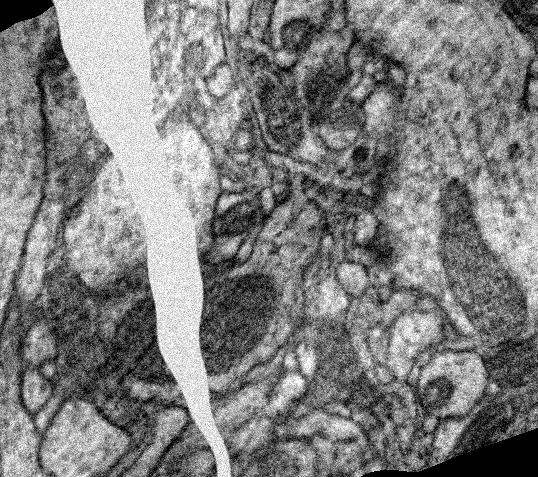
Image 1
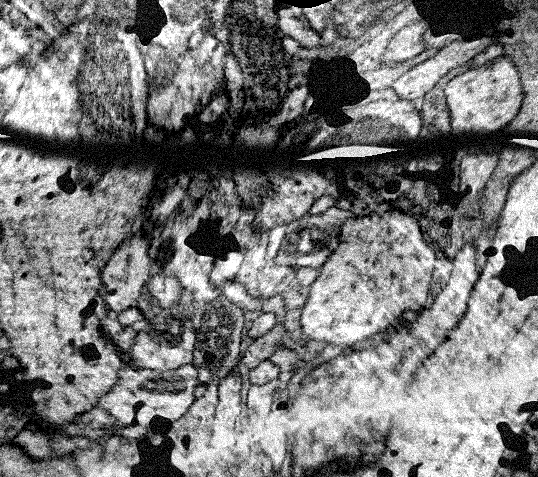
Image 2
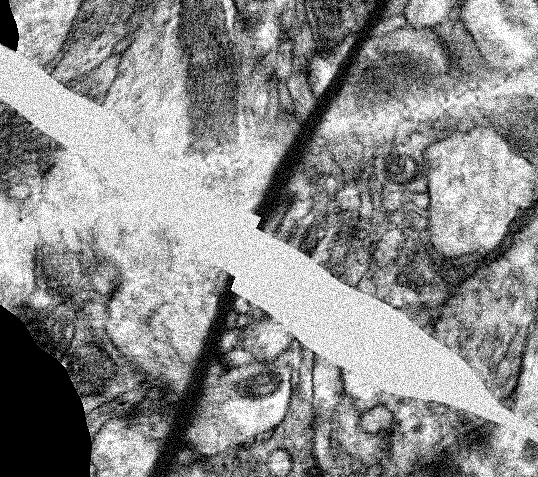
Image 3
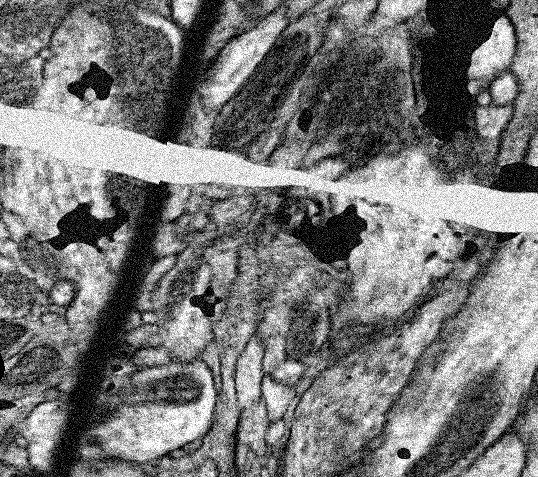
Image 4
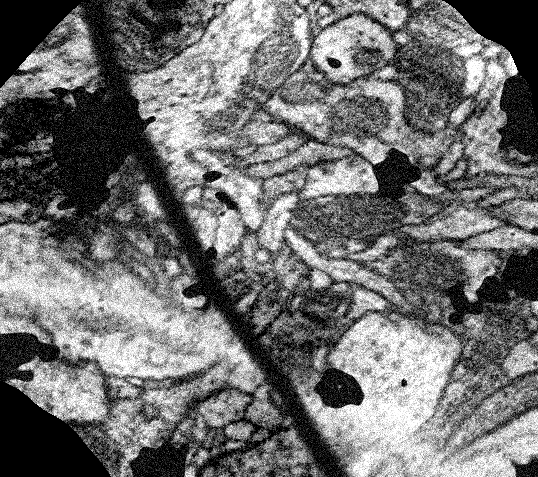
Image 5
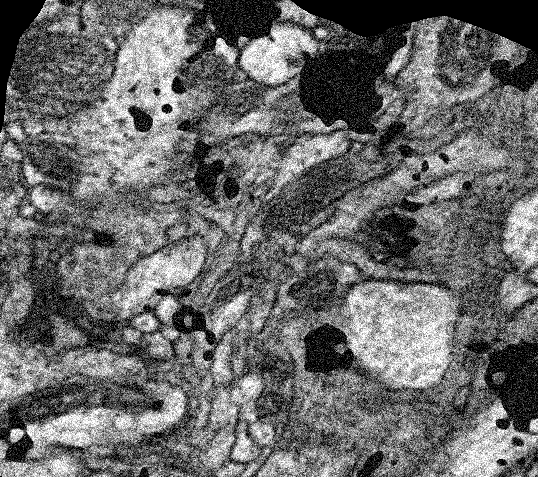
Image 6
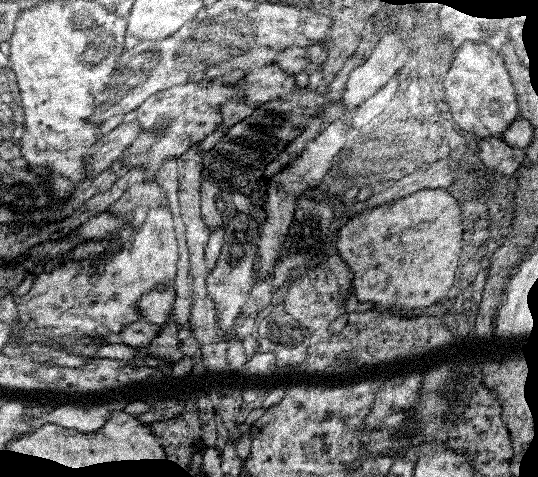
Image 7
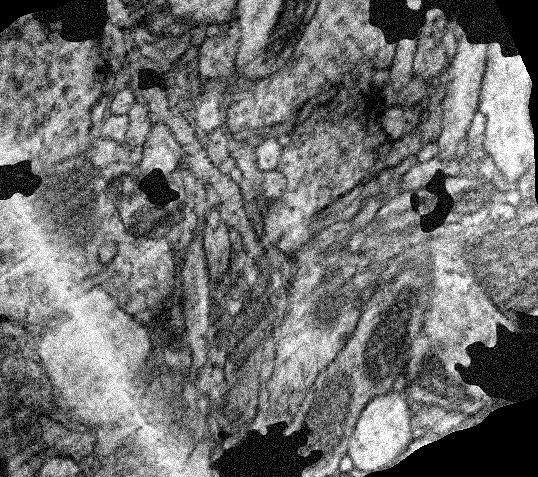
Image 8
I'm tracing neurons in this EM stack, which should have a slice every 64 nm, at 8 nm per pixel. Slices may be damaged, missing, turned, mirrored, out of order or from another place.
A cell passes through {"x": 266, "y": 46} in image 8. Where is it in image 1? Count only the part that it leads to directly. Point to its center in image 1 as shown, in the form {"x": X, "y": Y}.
{"x": 297, "y": 15}

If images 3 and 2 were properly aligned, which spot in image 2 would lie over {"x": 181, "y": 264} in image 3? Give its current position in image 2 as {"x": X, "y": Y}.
{"x": 65, "y": 218}

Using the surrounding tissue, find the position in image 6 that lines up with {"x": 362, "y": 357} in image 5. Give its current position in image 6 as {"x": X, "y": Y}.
{"x": 362, "y": 327}

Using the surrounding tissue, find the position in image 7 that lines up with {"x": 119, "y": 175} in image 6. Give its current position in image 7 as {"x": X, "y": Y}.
{"x": 68, "y": 181}

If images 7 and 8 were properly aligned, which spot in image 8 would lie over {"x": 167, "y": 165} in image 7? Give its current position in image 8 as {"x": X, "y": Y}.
{"x": 301, "y": 279}

